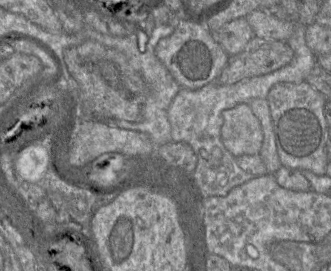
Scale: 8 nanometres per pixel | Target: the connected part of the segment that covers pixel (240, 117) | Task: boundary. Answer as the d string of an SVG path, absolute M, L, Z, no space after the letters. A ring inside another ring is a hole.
M241 103L222 111L221 140L235 157L259 155L263 144L263 131L259 119L249 104Z

